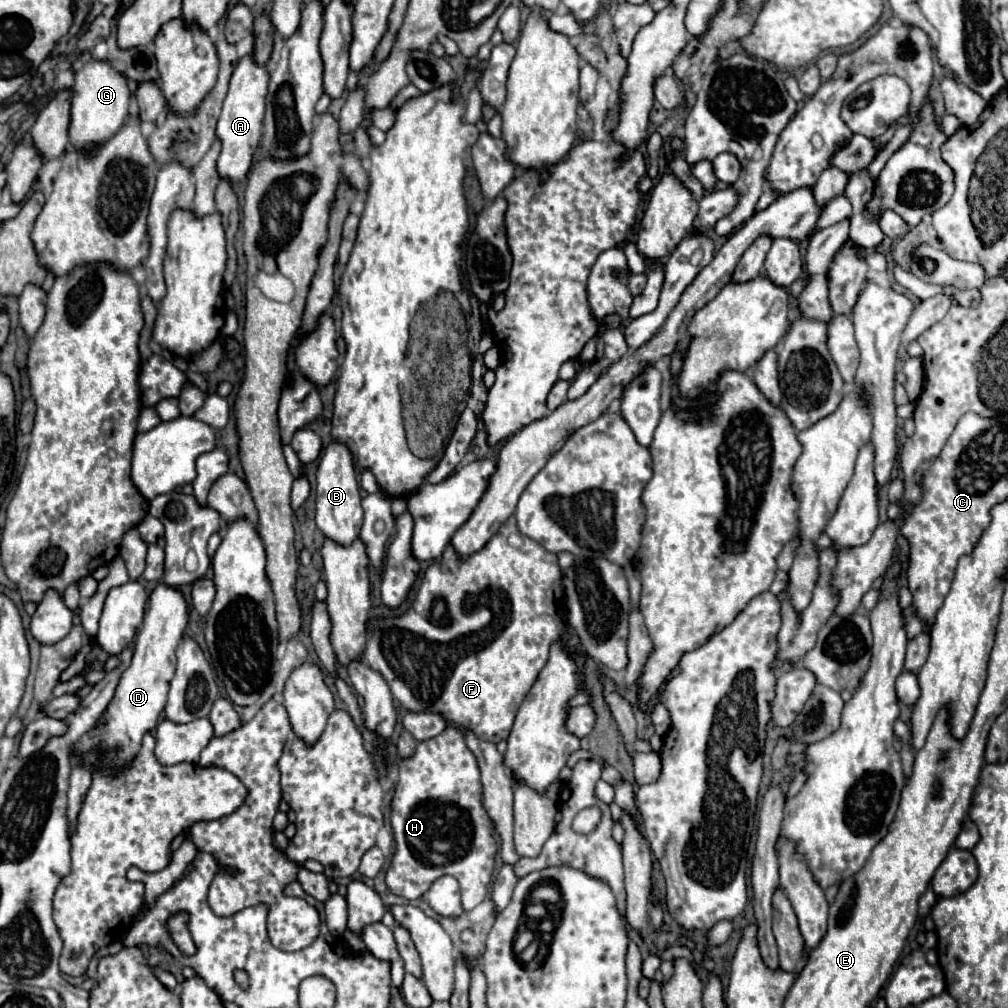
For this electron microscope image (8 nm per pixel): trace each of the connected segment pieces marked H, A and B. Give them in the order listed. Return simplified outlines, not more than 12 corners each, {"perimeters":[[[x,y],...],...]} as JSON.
{"perimeters":[[[448,725],[402,759],[392,893],[460,883],[486,897],[496,857],[480,769]],[[250,53],[218,119],[216,169],[232,187],[260,145],[268,73]],[[346,445],[318,465],[316,525],[338,545],[362,529],[360,487]]]}

